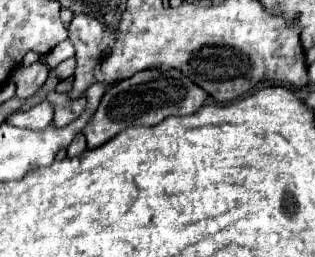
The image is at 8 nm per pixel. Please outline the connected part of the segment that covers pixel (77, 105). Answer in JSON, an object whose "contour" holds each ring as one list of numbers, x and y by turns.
{"contour":[[50,92,48,100,54,104,54,122,60,124,68,124,70,120,74,122,84,110,86,110,86,98,80,100,68,100,66,94,58,94,58,92]]}

